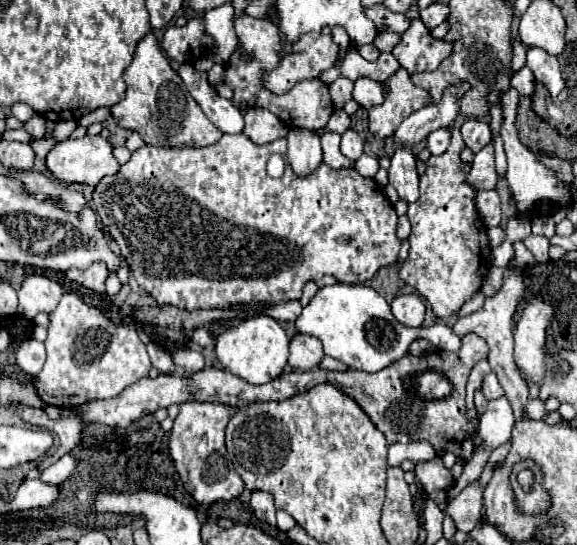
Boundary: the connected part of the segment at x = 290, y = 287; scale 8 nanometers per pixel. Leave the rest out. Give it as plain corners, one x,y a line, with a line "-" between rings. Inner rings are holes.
224,134
216,144
206,146
206,148
156,148
156,146
142,146
140,150
132,152
132,156
130,156
130,160
128,160
126,164
120,166
120,174
104,176
104,178
96,184
96,188
94,188
94,192
92,192
92,208
98,212
100,222
106,226
106,230
110,232
110,236
112,236
112,238
116,240
116,244
120,246
122,256
126,258
126,262
128,262
128,266
130,266
134,278
136,278
138,284
142,286
142,290
148,292
152,298
156,298
156,302
158,302
160,306
172,304
172,306
178,306
178,308
184,308
184,310
212,310
212,308
228,308
228,306
236,306
236,304
244,304
244,306
250,306
250,304
280,304
282,300
296,300
296,298
302,296
302,288
304,288
306,282
310,282
310,280
318,282
318,280
320,280
322,276
326,276
326,274
336,276
336,280
338,280
338,282
344,282
344,284
362,284
362,282
370,280
370,278
378,272
378,268
382,268
382,266
386,266
386,264
396,264
396,260
398,260
398,250
400,250
400,244
402,244
400,238
396,236
398,216
396,216
396,212
394,212
394,206
388,202
388,198
384,196
384,190
382,190
372,178
360,176
354,168
334,170
334,168
330,168
330,166
326,166
326,164
320,164
320,168
318,168
316,172
312,172
310,176
300,178
300,176
296,176
296,174
292,172
292,168
288,166
288,160
286,160
286,138
278,138
278,140
270,142
270,144
258,146
258,144
254,144
246,134
-
270,154
280,154
280,156
284,158
284,162
286,162
286,170
284,170
284,174
282,174
280,178
270,178
270,176
266,174
266,162
268,162
268,156
270,156

